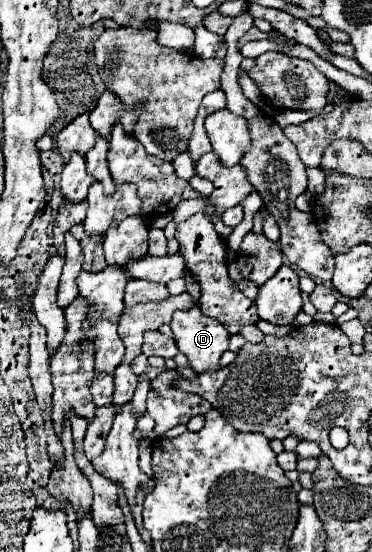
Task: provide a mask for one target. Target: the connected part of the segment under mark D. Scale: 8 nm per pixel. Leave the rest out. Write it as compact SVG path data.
M190 273L185 275L186 288L189 294L192 294L195 300L194 307L188 311L176 311L172 317L172 333L174 333L174 341L176 347L188 357L188 365L196 371L196 373L204 373L204 371L216 371L220 369L220 357L224 351L228 351L228 341L230 341L230 333L222 327L222 323L218 323L216 319L210 319L206 315L202 315L200 307L198 307L198 299L200 297L200 286L197 280Z

